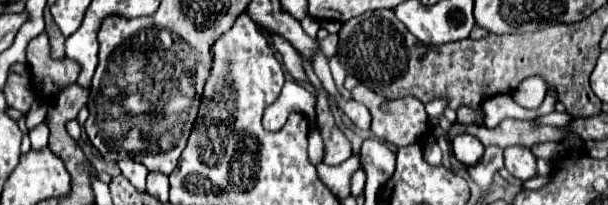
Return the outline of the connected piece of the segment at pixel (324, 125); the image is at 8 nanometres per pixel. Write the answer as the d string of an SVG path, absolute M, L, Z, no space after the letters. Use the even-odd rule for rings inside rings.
M301 54L300 57L303 61L307 78L317 89L315 113L317 113L317 127L319 127L321 137L323 137L323 143L325 143L323 163L325 163L325 165L339 165L339 163L343 163L347 157L351 157L351 143L349 143L349 139L343 135L343 131L337 127L335 117L333 117L331 109L329 109L327 91L325 91L321 81L315 74L311 63Z

